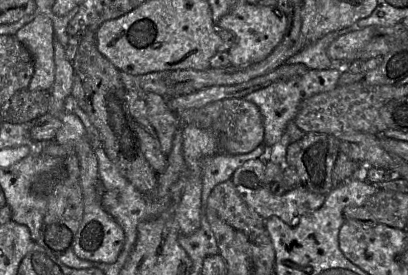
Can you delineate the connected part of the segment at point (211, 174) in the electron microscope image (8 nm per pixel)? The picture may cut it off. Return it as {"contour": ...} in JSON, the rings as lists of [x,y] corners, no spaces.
{"contour":[[[260,144],[256,149],[247,154],[227,154],[220,152],[206,157],[202,162],[203,180],[205,180],[204,195],[210,196],[213,188],[227,180],[231,180],[237,168],[249,160],[259,159],[265,152],[265,144]]]}

